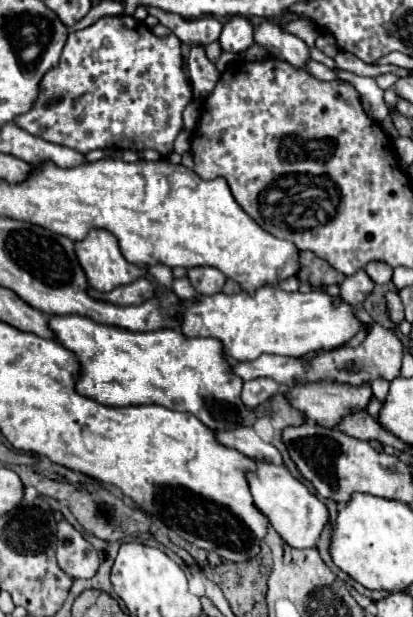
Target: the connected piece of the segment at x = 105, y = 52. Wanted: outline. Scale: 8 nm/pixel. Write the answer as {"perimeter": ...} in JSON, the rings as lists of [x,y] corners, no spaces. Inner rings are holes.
{"perimeter":[[[108,16],[96,24],[72,32],[62,50],[58,66],[48,70],[40,80],[38,96],[32,108],[16,116],[16,126],[46,142],[68,146],[80,154],[96,148],[110,150],[158,150],[164,158],[172,154],[172,144],[182,130],[182,112],[192,102],[192,86],[184,74],[180,40],[170,34],[158,38],[134,16]]]}

